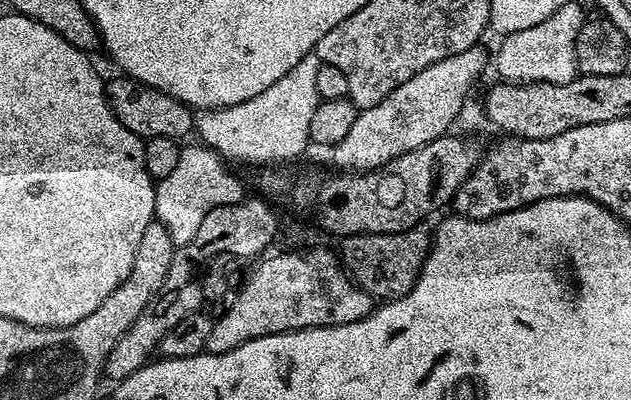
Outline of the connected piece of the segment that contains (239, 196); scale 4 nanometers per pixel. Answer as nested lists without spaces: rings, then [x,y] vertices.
[[[195,142],[191,148],[183,147],[180,162],[176,162],[172,174],[157,181],[154,215],[157,223],[168,230],[176,246],[186,244],[193,238],[196,230],[200,230],[200,222],[204,222],[204,214],[208,214],[208,210],[216,210],[216,206],[238,204],[244,199],[241,182],[225,166],[223,159],[213,149]]]

